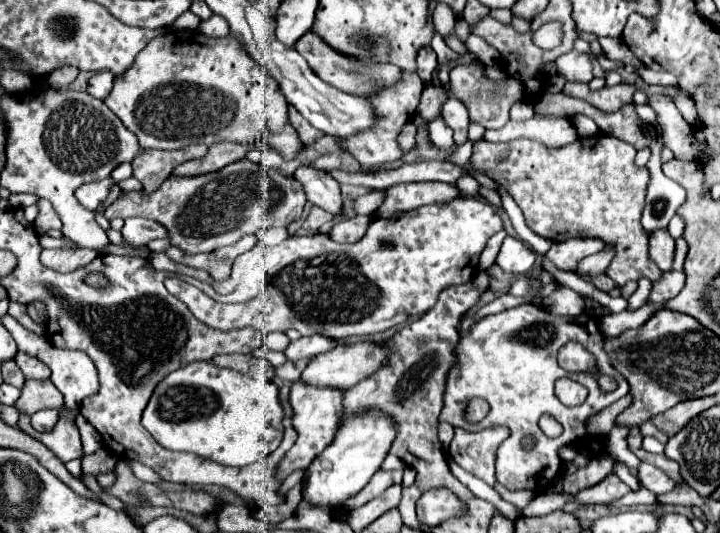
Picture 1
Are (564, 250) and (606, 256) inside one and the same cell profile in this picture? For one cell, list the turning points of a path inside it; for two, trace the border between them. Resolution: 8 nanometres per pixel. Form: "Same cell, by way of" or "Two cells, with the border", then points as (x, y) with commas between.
Two cells, with the border (576, 272), (577, 265), (580, 260), (583, 260), (585, 257), (588, 257), (589, 255), (600, 253), (603, 250)

